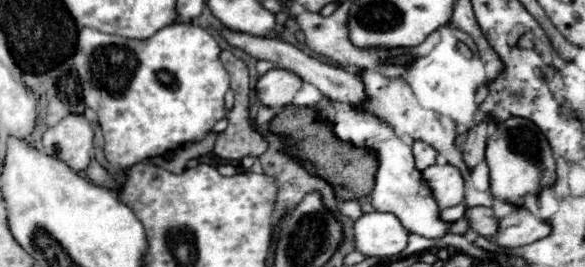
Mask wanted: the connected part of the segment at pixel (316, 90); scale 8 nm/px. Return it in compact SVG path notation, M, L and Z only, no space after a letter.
M223 29L221 35L225 37L225 41L231 47L241 49L255 59L267 59L271 63L277 63L283 69L289 69L289 71L297 73L303 79L303 86L293 100L293 104L298 107L313 106L324 97L333 101L333 103L341 103L341 105L349 105L349 107L363 107L363 103L365 103L365 89L361 89L361 77L357 77L355 73L349 73L347 69L327 65L327 63L323 63L315 57L309 57L299 47L289 45L281 39L255 37L255 35L249 35L249 33L237 33L237 31L229 31L229 29Z

